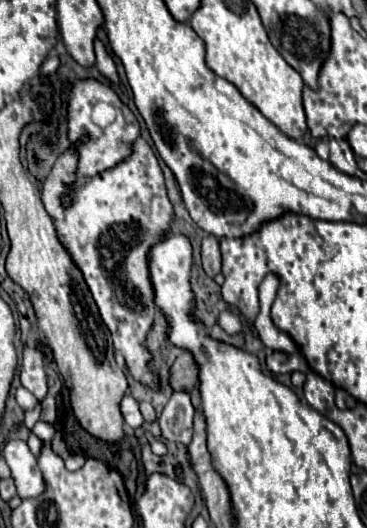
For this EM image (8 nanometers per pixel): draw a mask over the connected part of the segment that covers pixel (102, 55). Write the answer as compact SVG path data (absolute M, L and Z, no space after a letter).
M94 39L94 53L96 53L96 67L98 67L98 71L100 71L104 77L108 77L110 81L118 83L116 65L114 65L112 57L108 55L108 51L106 51L106 47L102 45L100 39Z

